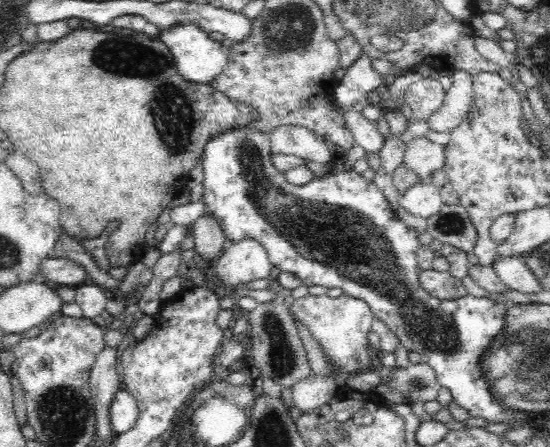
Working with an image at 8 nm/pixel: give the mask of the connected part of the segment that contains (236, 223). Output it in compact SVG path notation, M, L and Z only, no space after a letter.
M247 125L238 127L234 131L223 133L218 135L206 145L205 151L202 157L202 168L204 169L204 180L203 180L203 193L200 195L204 201L204 212L202 215L208 215L215 219L215 223L219 224L220 231L223 231L224 239L229 239L233 244L238 243L243 239L253 239L256 243L259 243L260 247L263 247L264 251L268 255L268 263L277 265L281 271L288 271L293 273L301 279L302 284L309 288L311 285L317 285L327 288L342 289L343 294L349 297L359 298L360 300L366 301L374 313L374 319L383 321L389 331L392 331L397 335L401 346L411 351L416 351L421 355L421 361L430 365L436 371L436 378L439 385L447 387L452 395L452 401L455 402L458 407L464 409L468 415L472 417L483 417L488 423L503 423L507 427L511 427L511 421L515 419L507 407L504 407L503 403L498 403L495 399L492 399L490 393L488 393L488 387L482 371L480 371L480 361L482 355L486 350L486 347L492 341L492 338L496 334L499 334L504 327L504 311L508 309L511 304L507 302L495 302L495 300L489 297L474 297L473 295L463 296L457 299L439 299L433 295L430 295L422 286L419 280L419 275L422 269L419 268L419 262L417 262L417 247L419 247L419 231L417 229L409 227L397 216L395 211L391 208L389 201L385 198L381 189L375 186L375 183L364 178L360 173L352 170L342 170L338 167L335 171L327 173L324 176L318 176L313 181L307 183L307 185L293 185L286 180L285 174L281 173L272 161L272 152L270 145L269 135L263 135L261 132L252 131L248 129Z

